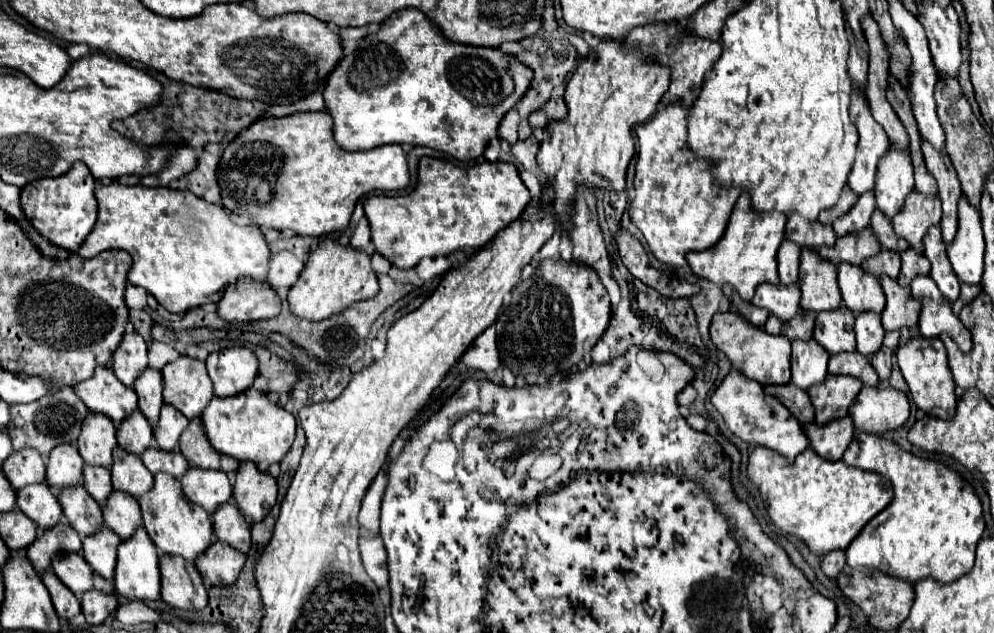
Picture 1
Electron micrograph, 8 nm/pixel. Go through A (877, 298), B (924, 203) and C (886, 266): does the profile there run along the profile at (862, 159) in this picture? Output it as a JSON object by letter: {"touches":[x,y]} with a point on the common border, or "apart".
{"A":"apart","B":"apart","C":"apart"}

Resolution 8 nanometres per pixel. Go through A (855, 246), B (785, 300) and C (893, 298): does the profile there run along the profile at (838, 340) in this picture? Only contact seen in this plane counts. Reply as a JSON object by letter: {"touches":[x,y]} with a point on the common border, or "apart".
{"A":"apart","B":"apart","C":"apart"}

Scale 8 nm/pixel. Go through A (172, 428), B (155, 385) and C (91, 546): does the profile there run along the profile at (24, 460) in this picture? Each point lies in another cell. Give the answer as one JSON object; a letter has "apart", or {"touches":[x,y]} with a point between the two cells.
{"A":"apart","B":"apart","C":"apart"}

